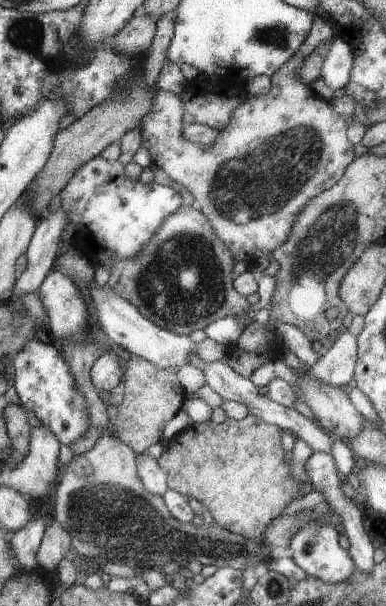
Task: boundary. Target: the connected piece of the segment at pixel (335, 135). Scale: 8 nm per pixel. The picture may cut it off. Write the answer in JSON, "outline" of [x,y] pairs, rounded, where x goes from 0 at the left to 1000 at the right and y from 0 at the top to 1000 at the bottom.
{"outline":[[[813,26],[811,45],[782,78],[699,127],[697,152],[637,157],[632,168],[601,183],[598,196],[567,216],[570,224],[552,239],[495,236],[474,226],[477,173],[464,157],[420,147],[407,147],[389,182],[360,201],[363,243],[383,248],[391,274],[422,279],[451,305],[492,317],[505,342],[536,360],[609,431],[635,431],[640,439],[663,429],[663,413],[699,419],[725,408],[754,386],[764,356],[793,342],[793,335],[865,309],[915,266],[915,238],[894,224],[889,195],[806,149],[803,139],[785,139],[764,125],[780,99],[832,69],[863,61],[863,46],[832,26]]]}

